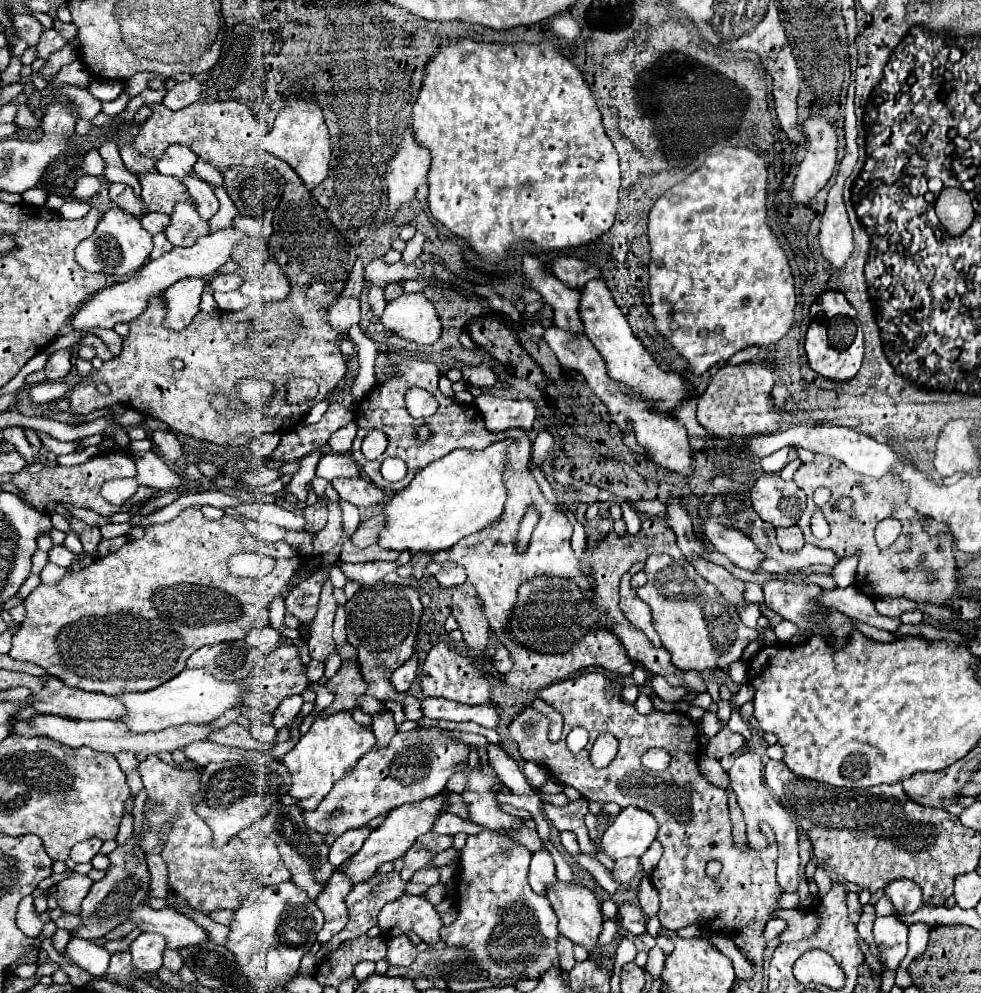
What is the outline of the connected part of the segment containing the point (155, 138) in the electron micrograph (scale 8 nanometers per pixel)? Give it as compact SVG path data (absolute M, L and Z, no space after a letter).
M201 99L181 111L171 111L171 109L165 109L163 105L151 105L153 113L139 127L139 133L133 139L131 147L137 153L157 161L163 157L169 145L181 143L191 147L201 159L211 163L221 173L225 173L229 167L235 167L235 165L243 165L243 167L255 165L259 141L267 135L269 129L255 115L231 115L231 109L235 107L245 107L245 103Z

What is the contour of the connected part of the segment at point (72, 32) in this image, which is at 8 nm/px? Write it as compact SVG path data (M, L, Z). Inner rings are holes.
M53 19L53 29L65 39L65 41L71 41L77 36L77 27L73 23L61 23L57 19Z

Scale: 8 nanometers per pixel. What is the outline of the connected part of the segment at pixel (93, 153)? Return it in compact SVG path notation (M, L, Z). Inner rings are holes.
M91 149L91 151L83 157L81 165L79 165L75 171L71 171L71 175L69 175L69 179L67 179L67 187L75 187L75 181L77 181L79 175L103 175L103 169L105 169L105 161L103 161L101 155L97 153L97 149Z

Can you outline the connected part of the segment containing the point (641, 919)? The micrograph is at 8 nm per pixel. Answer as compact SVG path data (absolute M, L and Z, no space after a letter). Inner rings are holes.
M623 903L619 905L619 917L621 925L633 933L633 935L643 935L647 931L647 915L633 903Z

